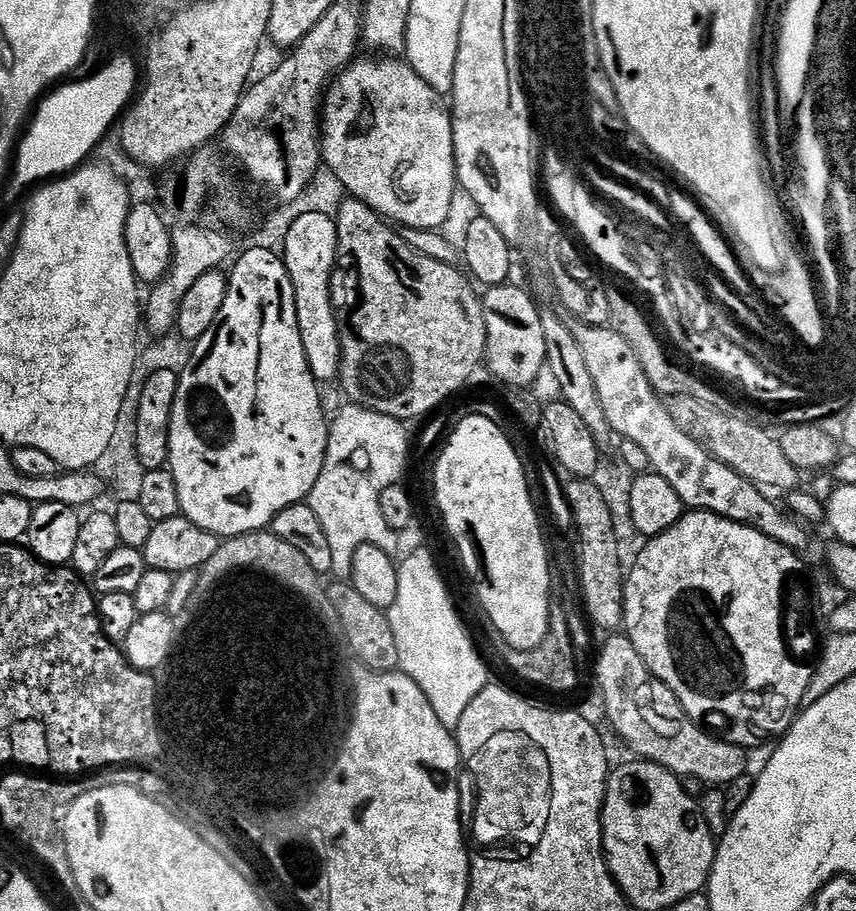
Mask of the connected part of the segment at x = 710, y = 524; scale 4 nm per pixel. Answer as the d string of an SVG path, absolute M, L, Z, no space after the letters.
M689 511L670 530L661 536L651 537L645 543L641 556L633 570L627 573L624 582L624 623L623 631L634 642L634 650L642 654L646 666L655 676L675 694L678 703L684 707L684 713L701 728L730 741L732 744L749 746L756 739L768 740L771 736L783 737L792 726L804 704L806 686L810 686L812 672L804 672L804 668L796 668L796 664L788 664L784 657L784 648L780 648L780 627L776 620L780 609L780 580L796 565L796 555L784 544L774 542L766 534L762 534L750 524L739 524L716 516L713 512Z

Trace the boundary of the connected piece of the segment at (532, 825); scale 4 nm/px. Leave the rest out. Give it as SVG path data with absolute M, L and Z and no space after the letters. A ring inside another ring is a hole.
M504 728L504 730L508 732L504 736L504 740L502 740L502 734L500 736L496 734L494 740L490 740L488 750L486 750L486 740L484 739L484 748L480 750L480 754L474 754L462 761L467 775L469 772L473 782L476 783L476 820L480 823L486 839L513 840L516 844L528 844L529 849L534 849L538 846L540 835L544 833L544 824L550 822L552 813L552 795L556 781L556 776L552 776L552 756L548 756L548 748L544 748L544 744L540 744L540 740L532 740L532 736L528 736L528 732L524 732L524 728ZM502 742L506 742L508 750L514 748L514 752L508 752L506 756L496 754L494 750L498 750Z

